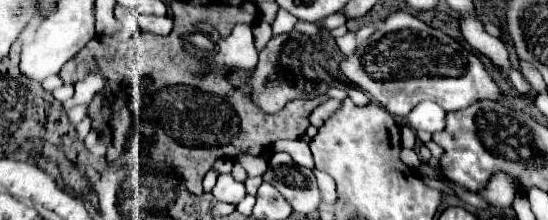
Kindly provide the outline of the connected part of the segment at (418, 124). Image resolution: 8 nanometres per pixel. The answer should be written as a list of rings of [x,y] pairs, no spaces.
[[[424,100],[418,106],[414,106],[414,110],[406,116],[406,122],[416,132],[418,130],[438,132],[444,126],[444,116],[446,116],[446,112],[438,104],[430,102],[430,100]]]

